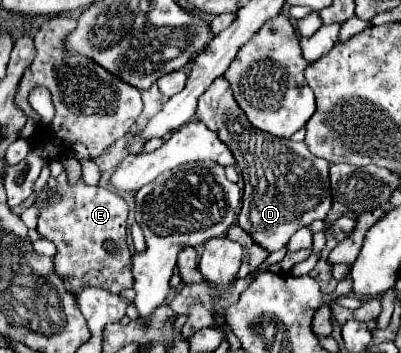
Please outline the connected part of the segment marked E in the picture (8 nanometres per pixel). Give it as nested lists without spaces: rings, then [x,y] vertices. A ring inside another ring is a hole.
[[[67,171],[57,177],[57,187],[41,191],[35,195],[33,205],[39,209],[37,231],[57,245],[55,271],[63,277],[67,289],[73,295],[83,289],[83,285],[101,285],[111,289],[111,293],[121,293],[133,285],[131,273],[131,253],[127,249],[127,203],[121,195],[105,189],[91,187],[79,179],[75,185],[69,185]],[[57,193],[59,201],[49,201]],[[105,241],[111,241],[117,247],[115,255],[105,251]]]

